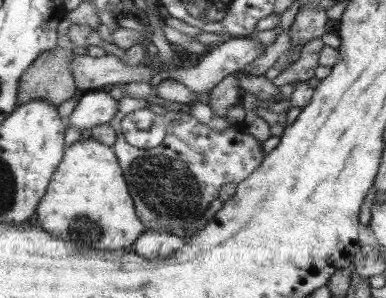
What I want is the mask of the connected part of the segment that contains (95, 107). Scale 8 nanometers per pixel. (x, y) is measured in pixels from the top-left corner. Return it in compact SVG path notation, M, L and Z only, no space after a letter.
M108 89L88 92L78 102L67 127L81 132L93 130L96 126L112 123L118 111L119 101L112 97Z

